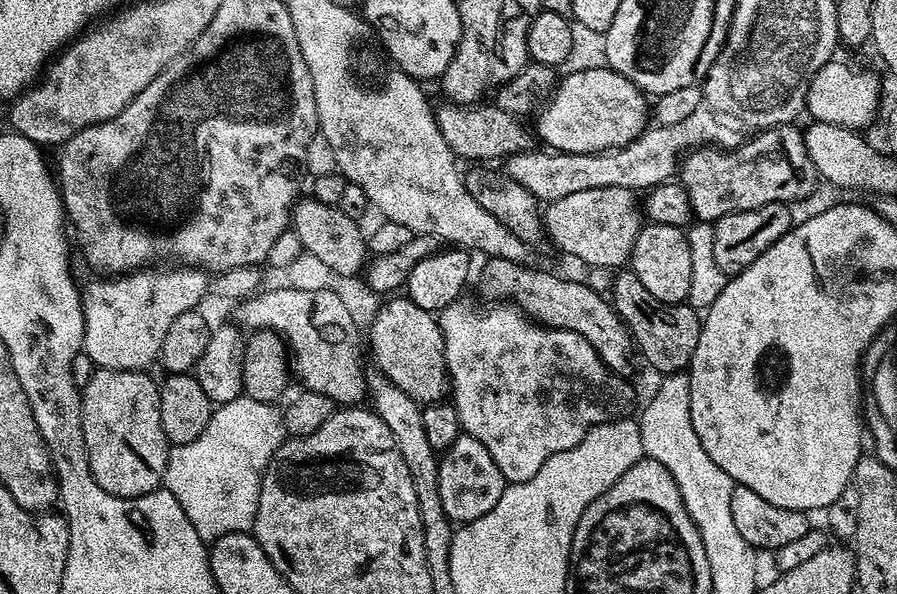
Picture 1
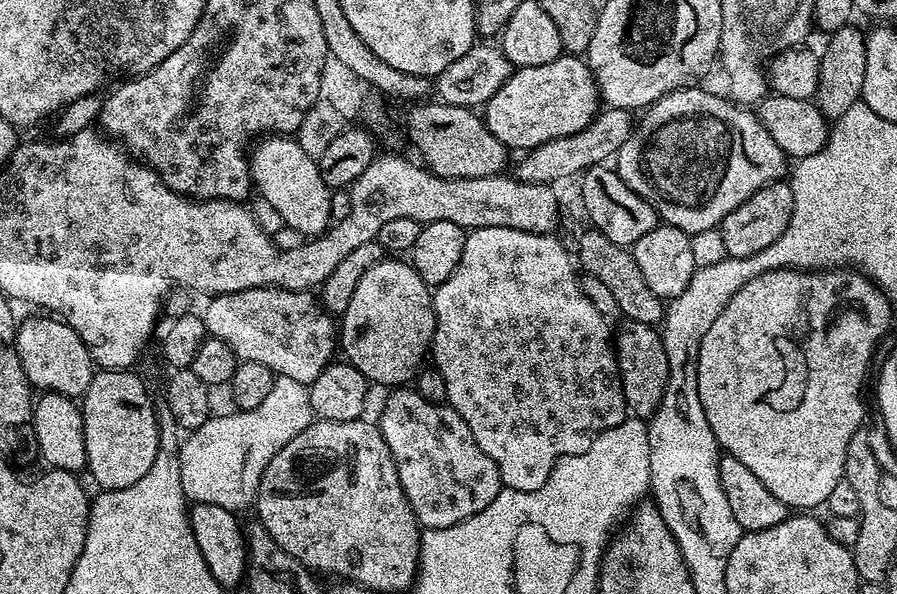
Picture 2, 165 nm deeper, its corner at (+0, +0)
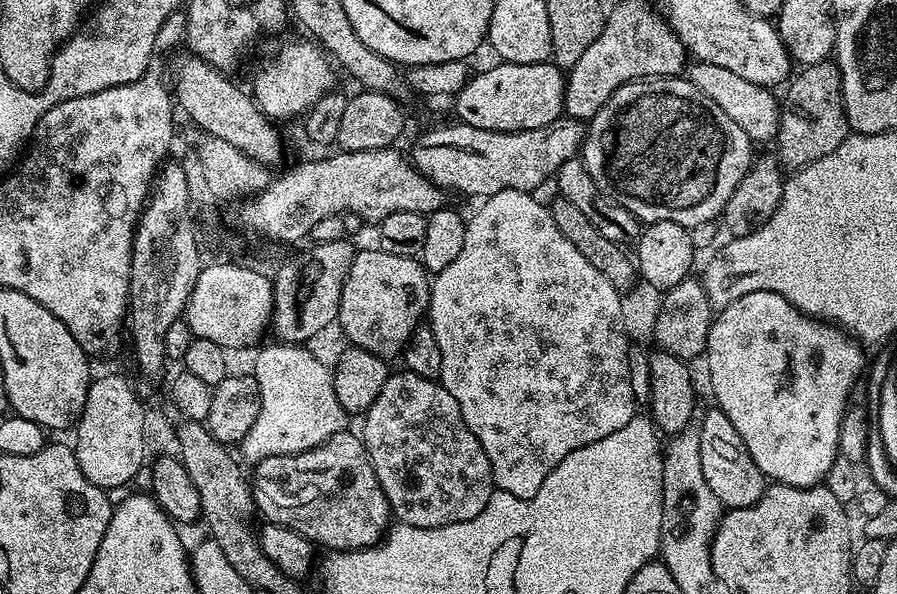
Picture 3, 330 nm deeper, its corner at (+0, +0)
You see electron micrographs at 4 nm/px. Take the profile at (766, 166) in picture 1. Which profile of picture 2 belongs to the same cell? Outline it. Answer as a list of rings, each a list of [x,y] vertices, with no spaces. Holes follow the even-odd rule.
[[[689,86],[680,88],[676,92],[668,92],[661,100],[656,100],[643,109],[641,116],[644,117],[641,120],[639,117],[635,121],[630,138],[626,138],[626,142],[622,142],[622,146],[616,151],[614,157],[614,167],[617,174],[622,178],[622,182],[626,182],[626,186],[630,186],[630,190],[634,190],[642,198],[649,200],[654,206],[657,217],[663,223],[689,234],[716,228],[724,221],[726,214],[730,214],[730,210],[738,210],[738,206],[742,206],[742,202],[746,202],[746,198],[750,198],[755,192],[762,190],[768,184],[775,184],[786,172],[784,151],[778,146],[778,142],[774,142],[774,138],[770,138],[770,130],[766,130],[766,126],[762,126],[759,115],[755,111],[749,110],[723,95],[721,96],[715,96],[712,92],[703,92],[700,86]]]

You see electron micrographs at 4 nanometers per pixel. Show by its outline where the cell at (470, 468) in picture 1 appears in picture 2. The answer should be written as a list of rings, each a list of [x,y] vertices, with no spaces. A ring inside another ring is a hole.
[[[400,386],[389,392],[392,393],[380,412],[378,427],[382,438],[386,438],[386,446],[390,446],[390,454],[402,482],[402,490],[421,529],[454,526],[478,514],[478,510],[486,510],[486,506],[494,502],[502,487],[498,466],[494,466],[494,462],[481,450],[478,442],[474,442],[474,434],[470,434],[466,422],[462,422],[460,415],[447,403],[435,404],[424,400],[422,394],[411,387]]]

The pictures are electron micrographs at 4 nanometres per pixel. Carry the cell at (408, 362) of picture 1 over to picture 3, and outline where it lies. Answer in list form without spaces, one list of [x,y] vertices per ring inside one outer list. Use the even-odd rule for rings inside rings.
[[[371,246],[357,251],[354,262],[350,266],[350,274],[346,274],[346,282],[342,286],[340,299],[340,315],[338,328],[344,331],[349,345],[370,350],[370,354],[385,358],[399,357],[404,345],[408,343],[410,334],[421,327],[428,310],[428,294],[430,291],[430,276],[419,259],[402,254],[386,254],[378,246]]]

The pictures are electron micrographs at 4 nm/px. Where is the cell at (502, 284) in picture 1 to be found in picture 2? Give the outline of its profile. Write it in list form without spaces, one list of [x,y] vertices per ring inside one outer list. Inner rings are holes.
[[[624,320],[614,332],[616,361],[622,382],[622,394],[629,413],[635,419],[647,421],[658,410],[662,394],[666,394],[666,346],[662,346],[662,335],[653,325]]]

